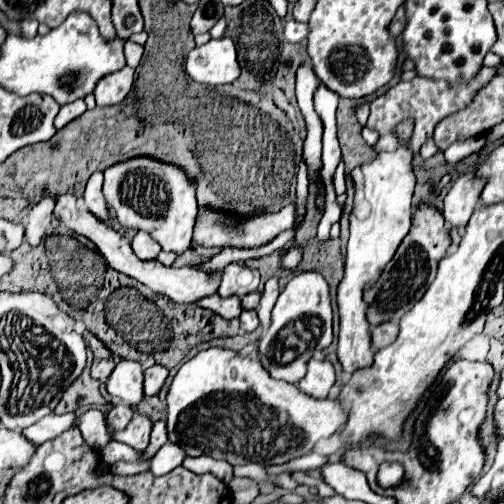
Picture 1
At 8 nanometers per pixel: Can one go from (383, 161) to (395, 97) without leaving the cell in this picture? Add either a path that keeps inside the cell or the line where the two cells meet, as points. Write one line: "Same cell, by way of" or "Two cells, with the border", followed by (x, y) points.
Two cells, with the border (370, 128), (380, 133), (379, 142), (377, 143), (379, 149), (394, 151), (398, 145), (396, 135), (393, 133), (395, 127), (405, 119), (411, 119)

